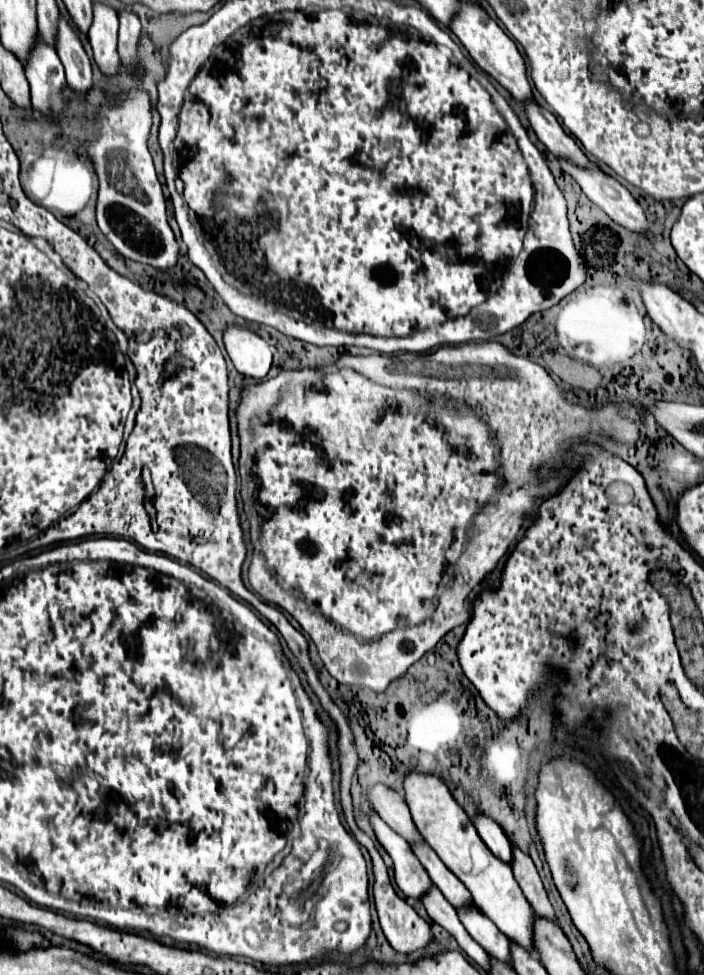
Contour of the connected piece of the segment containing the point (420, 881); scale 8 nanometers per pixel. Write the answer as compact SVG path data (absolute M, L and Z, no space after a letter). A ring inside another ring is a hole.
M375 811L371 813L369 823L371 823L371 829L375 831L377 841L393 859L393 871L395 871L397 887L407 897L419 899L425 893L425 889L431 887L431 879L425 873L423 865L413 855L409 843L399 833L389 829L389 825L385 825L385 821Z

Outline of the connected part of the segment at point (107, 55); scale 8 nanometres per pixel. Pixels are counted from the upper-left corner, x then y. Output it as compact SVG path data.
M93 3L93 25L89 29L89 43L93 47L93 59L103 75L115 77L119 71L119 53L117 53L117 13L105 3Z

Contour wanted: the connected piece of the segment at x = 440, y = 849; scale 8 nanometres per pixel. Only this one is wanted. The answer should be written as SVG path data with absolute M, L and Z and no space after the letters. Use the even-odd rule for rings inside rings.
M409 771L403 779L403 791L405 791L405 801L409 805L413 823L417 825L417 831L429 843L429 847L439 855L439 859L447 865L447 869L453 871L461 879L461 883L469 889L475 905L501 929L501 933L505 933L511 941L519 943L521 947L531 951L533 957L537 957L537 951L533 947L531 905L521 893L511 873L511 867L505 861L497 859L485 847L481 837L477 837L473 821L453 799L453 795L449 793L449 787L435 775Z

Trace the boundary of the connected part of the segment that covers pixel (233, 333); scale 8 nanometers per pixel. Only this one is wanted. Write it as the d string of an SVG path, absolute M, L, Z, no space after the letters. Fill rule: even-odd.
M227 327L223 333L227 353L235 369L251 379L263 379L271 369L271 349L265 339L249 329Z

